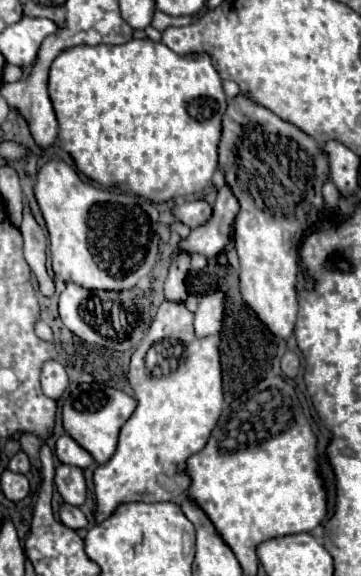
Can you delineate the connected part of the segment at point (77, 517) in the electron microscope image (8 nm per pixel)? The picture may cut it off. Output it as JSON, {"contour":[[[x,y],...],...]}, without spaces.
{"contour":[[[62,503],[60,509],[58,509],[58,513],[60,513],[60,521],[62,521],[66,527],[70,527],[70,529],[82,529],[82,527],[88,525],[86,515],[84,515],[78,507],[74,507],[74,505]]]}

